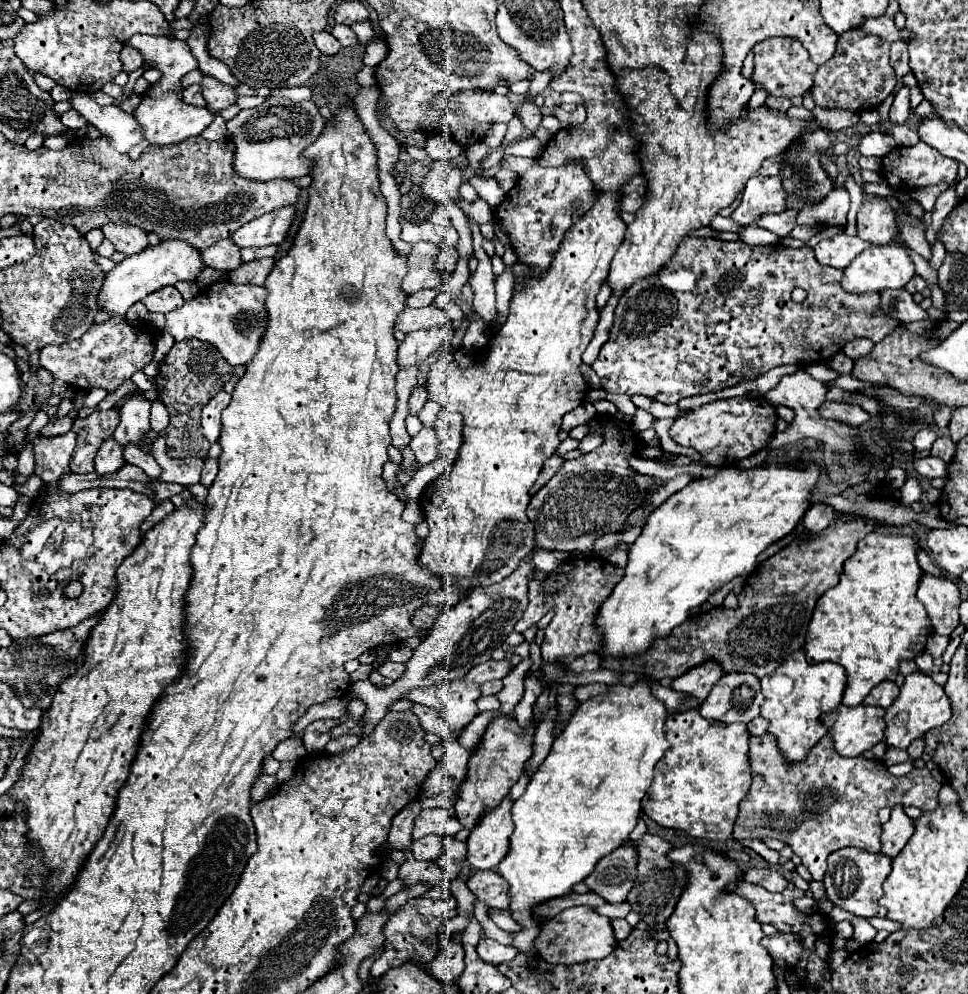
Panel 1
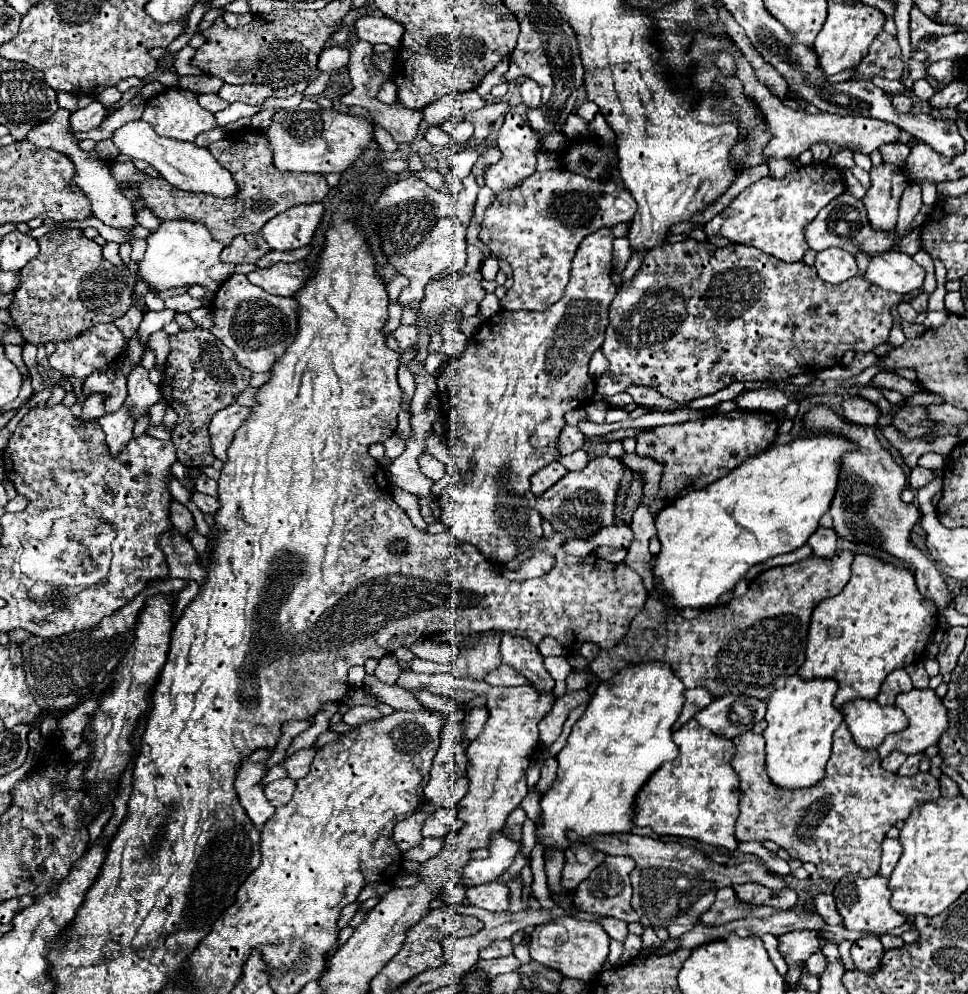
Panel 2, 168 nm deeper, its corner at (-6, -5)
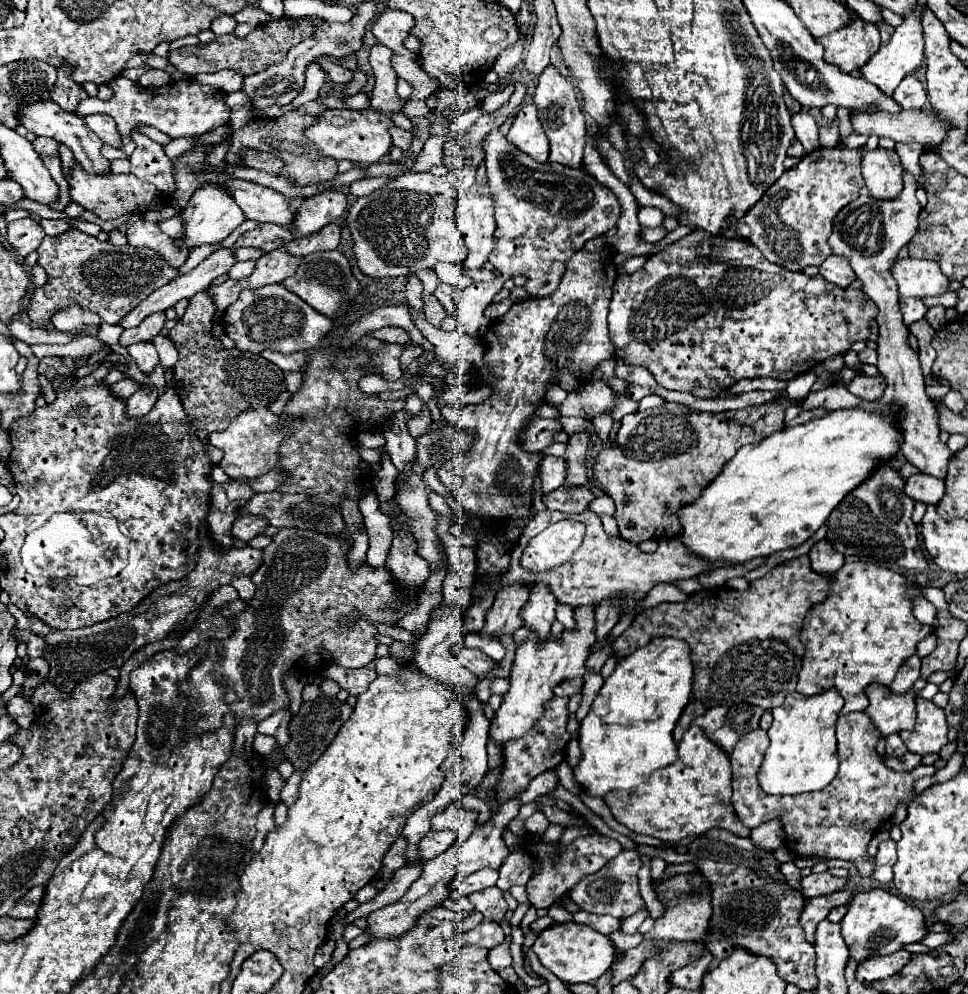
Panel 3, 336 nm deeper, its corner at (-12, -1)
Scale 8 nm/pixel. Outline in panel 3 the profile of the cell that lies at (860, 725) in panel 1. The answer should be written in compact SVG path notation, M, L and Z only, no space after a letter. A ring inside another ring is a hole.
M872 683L866 687L866 695L868 695L868 709L866 709L866 715L876 723L876 727L880 729L880 733L884 737L888 737L890 733L900 733L904 729L914 729L914 721L916 721L916 691L912 689L910 693L904 693L904 695L896 695L896 693L890 693L890 689L886 685L878 685L878 683Z

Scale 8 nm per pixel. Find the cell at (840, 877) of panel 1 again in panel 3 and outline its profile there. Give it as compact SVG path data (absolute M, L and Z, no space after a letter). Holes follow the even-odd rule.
M884 889L858 893L850 901L848 913L840 921L840 927L842 927L842 937L846 941L846 947L850 949L850 959L854 959L856 963L862 963L864 959L870 959L870 957L890 955L910 943L920 943L928 933L922 911L912 903L906 903L900 897L894 897Z

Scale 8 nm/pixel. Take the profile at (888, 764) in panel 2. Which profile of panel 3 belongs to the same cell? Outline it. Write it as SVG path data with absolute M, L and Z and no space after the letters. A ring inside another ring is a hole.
M898 733L886 737L886 753L894 755L894 757L900 757L900 755L906 753L906 745L902 743L902 739L900 739Z

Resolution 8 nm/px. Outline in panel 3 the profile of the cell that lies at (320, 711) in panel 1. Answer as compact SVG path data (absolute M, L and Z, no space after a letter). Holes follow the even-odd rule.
M294 771L292 777L284 783L282 787L282 793L280 793L280 799L286 807L292 805L294 799L298 799L298 787L300 787L300 781L302 781L302 773L300 771Z

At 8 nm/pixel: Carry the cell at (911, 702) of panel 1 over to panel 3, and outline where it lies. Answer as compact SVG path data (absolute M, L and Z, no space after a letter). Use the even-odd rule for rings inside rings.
M916 699L916 727L914 731L902 731L900 737L910 753L928 755L938 753L948 743L948 723L944 711L932 701Z

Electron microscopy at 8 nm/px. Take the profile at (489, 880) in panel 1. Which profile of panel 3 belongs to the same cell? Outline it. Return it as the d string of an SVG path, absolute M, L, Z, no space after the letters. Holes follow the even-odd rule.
M490 887L490 889L482 889L478 893L472 893L468 899L476 911L480 911L484 917L498 921L498 923L504 919L506 911L508 911L506 899L498 887Z

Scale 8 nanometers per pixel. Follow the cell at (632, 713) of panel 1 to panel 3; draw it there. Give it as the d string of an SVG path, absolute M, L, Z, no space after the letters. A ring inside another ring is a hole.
M654 637L648 645L624 657L604 681L590 713L580 727L582 761L574 779L588 795L604 797L612 789L634 789L652 771L678 759L672 729L690 701L692 659L686 641L676 637Z

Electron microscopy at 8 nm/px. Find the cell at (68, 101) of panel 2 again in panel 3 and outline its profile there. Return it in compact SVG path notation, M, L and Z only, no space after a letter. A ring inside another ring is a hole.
M118 75L114 81L108 83L110 89L114 91L112 99L100 101L98 97L84 99L78 105L78 115L86 113L104 113L110 115L116 121L117 129L122 137L122 151L131 155L136 145L131 137L131 132L138 125L148 125L156 127L158 131L174 137L192 137L192 135L202 135L212 131L214 127L226 125L230 117L230 107L226 105L226 93L212 87L212 85L202 85L196 79L180 79L180 81L170 81L164 87L140 87L134 81Z

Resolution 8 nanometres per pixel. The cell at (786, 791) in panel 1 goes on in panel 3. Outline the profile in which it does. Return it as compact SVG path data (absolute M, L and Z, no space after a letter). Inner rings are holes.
M846 713L838 717L836 723L838 757L840 769L832 783L822 791L802 793L802 795L764 795L758 785L758 769L768 747L768 735L764 729L756 729L744 735L734 747L732 761L732 805L738 819L754 829L776 815L782 819L786 831L786 845L796 855L814 855L822 859L844 859L852 861L861 877L869 877L874 870L875 859L867 857L868 843L874 833L884 827L894 815L900 801L912 801L912 785L918 777L934 775L936 767L918 765L912 771L892 771L884 765L882 757L876 755L876 743L880 739L878 729L866 713Z

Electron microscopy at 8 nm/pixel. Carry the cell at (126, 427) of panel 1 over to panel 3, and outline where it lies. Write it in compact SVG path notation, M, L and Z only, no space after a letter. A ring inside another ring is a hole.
M142 341L142 343L134 343L128 347L128 353L130 357L136 361L136 365L140 367L140 371L144 375L150 375L154 365L160 363L158 359L158 353L156 353L156 347L152 341Z

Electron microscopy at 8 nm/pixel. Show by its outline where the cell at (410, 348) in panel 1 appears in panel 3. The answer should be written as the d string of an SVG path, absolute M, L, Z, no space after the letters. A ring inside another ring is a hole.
M474 185L466 197L458 197L456 223L468 245L468 269L482 269L490 251L494 249L492 233L494 223L494 201L488 185Z

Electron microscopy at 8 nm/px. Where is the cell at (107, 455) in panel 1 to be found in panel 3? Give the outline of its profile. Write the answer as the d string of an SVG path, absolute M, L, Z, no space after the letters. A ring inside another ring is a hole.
M140 389L132 397L128 397L128 417L142 417L146 415L158 399L156 389Z

